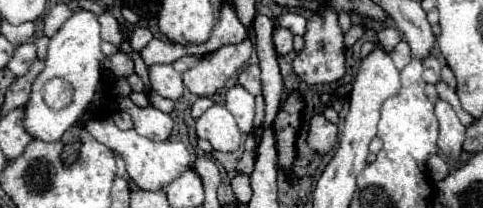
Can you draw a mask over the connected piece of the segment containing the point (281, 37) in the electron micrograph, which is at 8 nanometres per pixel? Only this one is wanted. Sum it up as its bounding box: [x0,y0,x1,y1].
[272,28,292,56]

